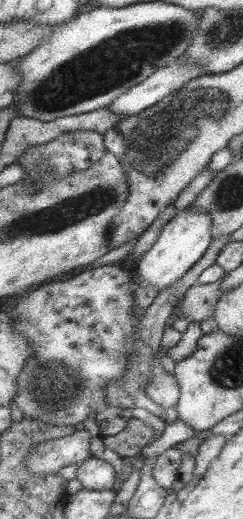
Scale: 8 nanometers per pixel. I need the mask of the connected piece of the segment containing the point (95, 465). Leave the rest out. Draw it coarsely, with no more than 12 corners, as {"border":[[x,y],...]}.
{"border":[[92,457],[81,463],[77,477],[85,489],[114,490],[117,470]]}

